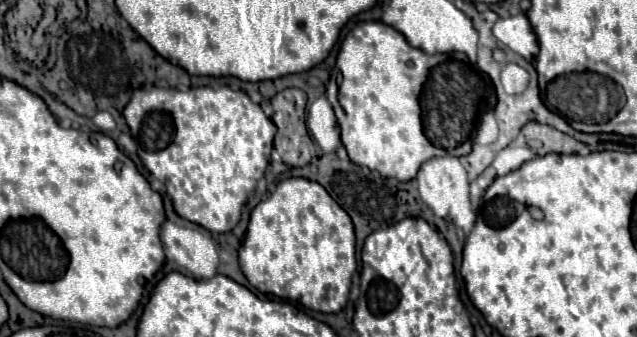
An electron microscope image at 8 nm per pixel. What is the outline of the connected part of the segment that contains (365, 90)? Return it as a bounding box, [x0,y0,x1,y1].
[327,22,445,182]

